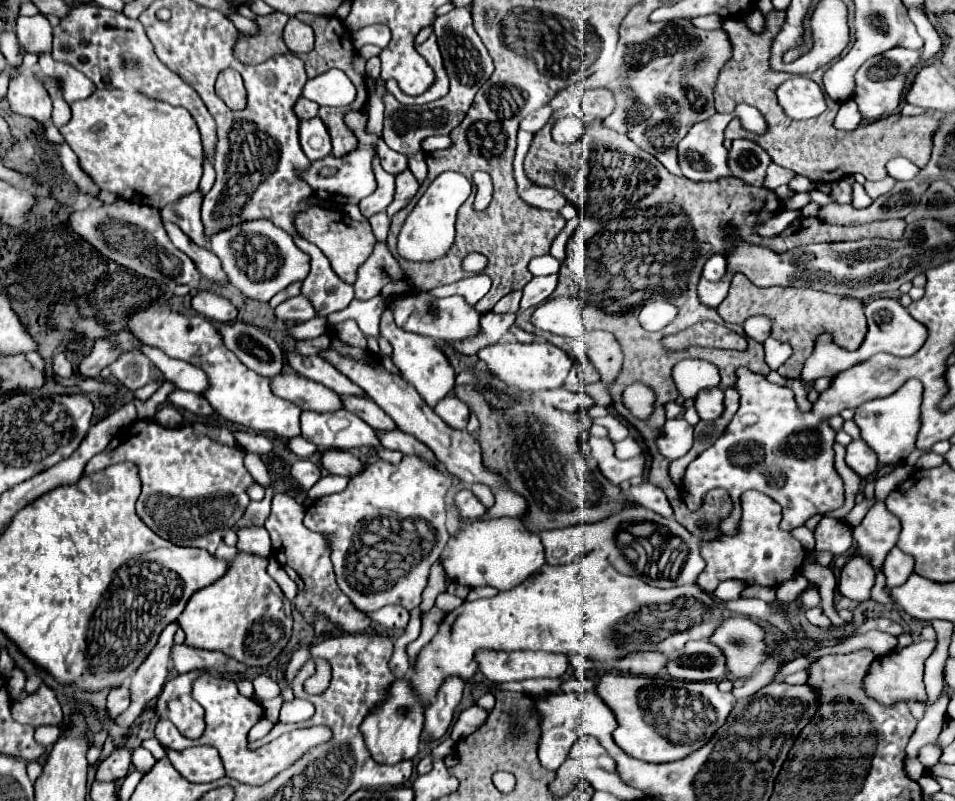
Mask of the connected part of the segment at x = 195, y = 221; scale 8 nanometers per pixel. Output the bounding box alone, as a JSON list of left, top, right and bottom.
[161,189,207,247]

